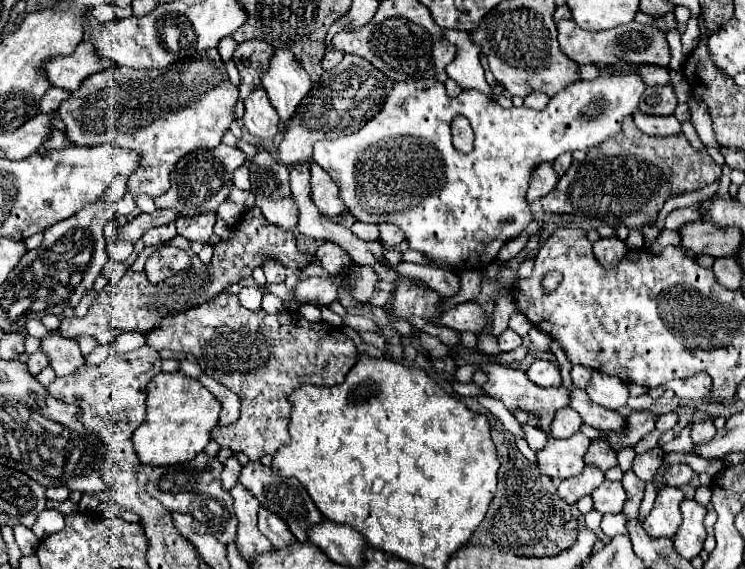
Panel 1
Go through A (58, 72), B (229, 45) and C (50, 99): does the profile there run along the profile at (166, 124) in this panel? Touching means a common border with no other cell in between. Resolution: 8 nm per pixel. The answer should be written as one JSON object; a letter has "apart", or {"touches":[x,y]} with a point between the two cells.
{"A":{"touches":[90,77]},"B":{"touches":[220,55]},"C":{"touches":[64,101]}}

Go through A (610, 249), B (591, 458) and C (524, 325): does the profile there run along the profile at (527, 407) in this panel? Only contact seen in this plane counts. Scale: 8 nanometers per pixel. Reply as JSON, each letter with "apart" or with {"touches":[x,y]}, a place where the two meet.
{"A":"apart","B":"apart","C":"apart"}

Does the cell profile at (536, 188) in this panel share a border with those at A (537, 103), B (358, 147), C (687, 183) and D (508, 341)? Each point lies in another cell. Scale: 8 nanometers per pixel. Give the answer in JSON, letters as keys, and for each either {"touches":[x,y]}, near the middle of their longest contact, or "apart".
{"A":"apart","B":{"touches":[530,177]},"C":{"touches":[552,190]},"D":"apart"}

